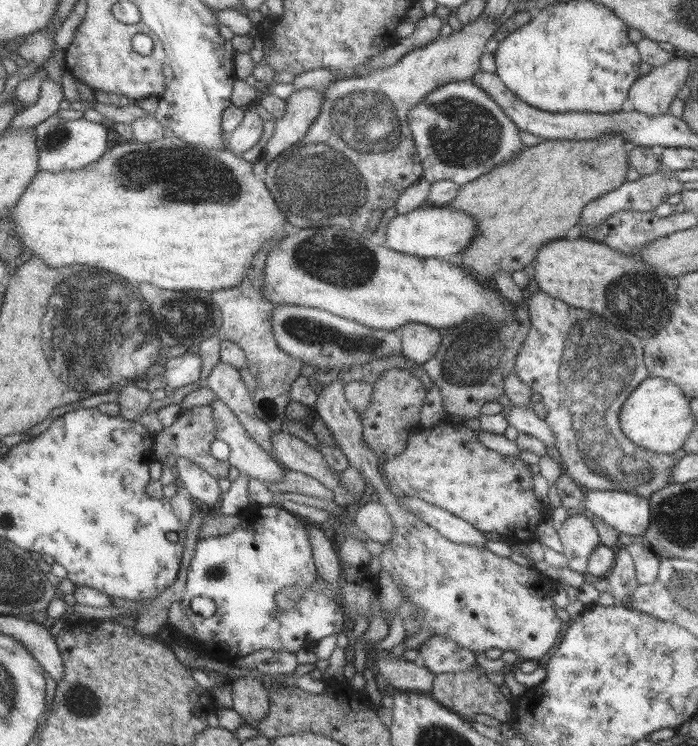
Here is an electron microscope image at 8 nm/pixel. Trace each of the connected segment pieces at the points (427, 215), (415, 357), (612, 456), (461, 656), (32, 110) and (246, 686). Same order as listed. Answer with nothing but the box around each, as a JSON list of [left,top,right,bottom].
[[384,204,475,260],[397,323,441,365],[513,292,675,498],[417,636,475,675],[8,76,63,130],[231,677,269,723]]

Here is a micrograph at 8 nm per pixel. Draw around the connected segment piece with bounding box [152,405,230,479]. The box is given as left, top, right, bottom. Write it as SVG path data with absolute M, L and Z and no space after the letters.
M209 405L194 406L187 411L180 411L177 420L153 437L153 455L156 460L165 460L171 456L181 456L200 466L205 472L213 475L216 479L226 478L230 465L228 461L219 461L210 454L209 446L215 439L215 423L213 423L213 411Z

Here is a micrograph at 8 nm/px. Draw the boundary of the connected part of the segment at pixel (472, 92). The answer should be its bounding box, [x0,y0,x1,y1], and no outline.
[407,78,523,187]

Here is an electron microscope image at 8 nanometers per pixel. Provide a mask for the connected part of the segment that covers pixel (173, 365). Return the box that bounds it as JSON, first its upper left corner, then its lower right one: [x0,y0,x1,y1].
[163,352,201,389]

